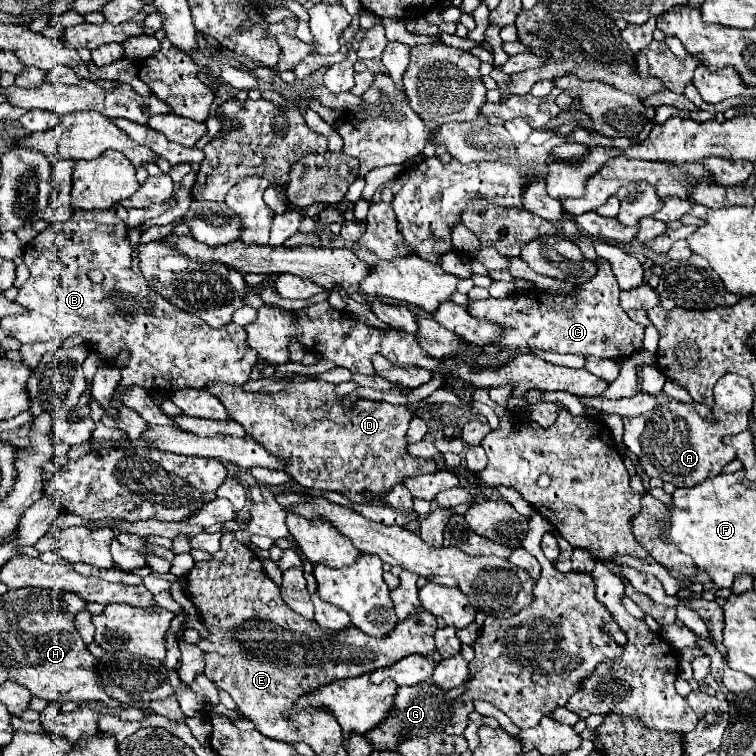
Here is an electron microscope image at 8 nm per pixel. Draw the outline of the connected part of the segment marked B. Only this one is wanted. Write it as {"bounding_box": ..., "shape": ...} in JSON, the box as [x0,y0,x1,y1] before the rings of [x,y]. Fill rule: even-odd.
{"bounding_box":[1,210,259,392],"shape":[[[75,210],[75,214],[67,222],[49,224],[25,246],[23,264],[29,268],[31,276],[19,288],[15,302],[29,308],[29,314],[19,318],[9,316],[1,320],[1,328],[9,336],[17,338],[21,344],[65,340],[73,334],[79,334],[91,344],[101,344],[103,360],[113,360],[121,350],[129,350],[131,360],[121,370],[119,384],[137,384],[147,392],[175,392],[189,386],[201,390],[207,382],[243,386],[249,380],[249,374],[259,356],[247,346],[245,328],[233,322],[223,328],[211,328],[201,318],[195,318],[193,314],[187,314],[183,310],[175,314],[175,306],[171,306],[157,292],[153,292],[141,274],[135,274],[131,270],[131,244],[127,226],[123,220],[117,218],[115,210]],[[91,268],[101,270],[105,274],[105,280],[99,284],[91,282],[87,276]]]}

